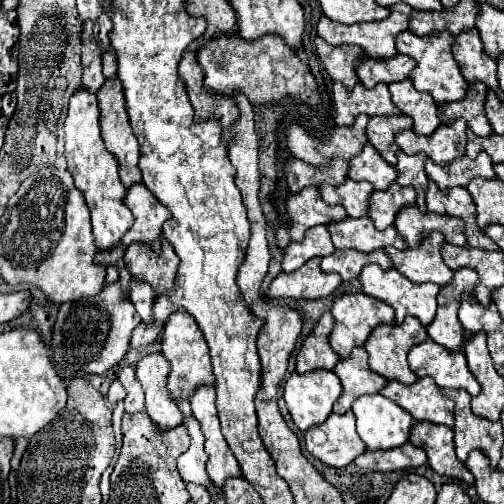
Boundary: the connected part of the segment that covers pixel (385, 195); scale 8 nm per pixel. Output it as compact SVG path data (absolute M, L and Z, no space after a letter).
M392 183L384 191L374 191L368 203L368 217L374 221L376 229L386 229L394 223L396 213L416 203L416 193L412 187L400 187L398 183Z

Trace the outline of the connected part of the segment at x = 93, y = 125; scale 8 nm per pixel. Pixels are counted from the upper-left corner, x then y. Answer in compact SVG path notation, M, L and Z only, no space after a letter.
M80 89L78 93L72 95L70 105L68 105L68 117L64 121L64 131L66 131L66 145L64 145L64 157L68 163L68 171L74 177L74 185L78 191L82 191L86 205L92 215L92 233L94 233L94 243L98 251L108 251L116 247L124 233L132 227L132 211L124 205L126 197L126 187L120 183L118 177L118 161L108 153L104 147L102 135L100 135L100 125L98 125L98 101L96 95Z

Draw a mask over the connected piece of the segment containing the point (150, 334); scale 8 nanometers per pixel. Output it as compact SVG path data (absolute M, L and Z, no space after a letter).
M140 323L132 331L130 347L132 349L144 349L144 347L148 347L150 343L154 343L158 339L160 331L162 331L162 327L158 323Z

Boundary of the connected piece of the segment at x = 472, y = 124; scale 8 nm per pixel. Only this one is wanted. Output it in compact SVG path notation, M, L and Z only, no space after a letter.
M480 109L478 113L474 113L474 115L468 119L468 127L470 127L478 137L486 137L486 135L492 133L492 127L490 127L488 121L486 121L484 109Z

